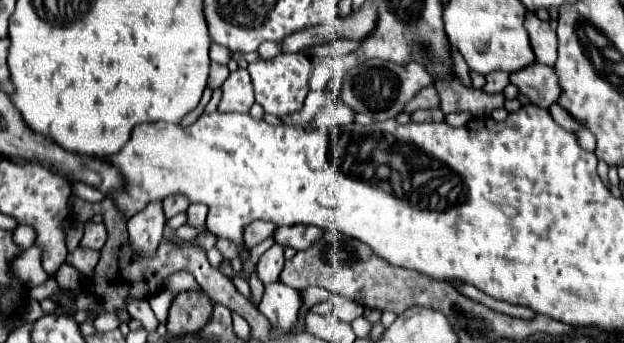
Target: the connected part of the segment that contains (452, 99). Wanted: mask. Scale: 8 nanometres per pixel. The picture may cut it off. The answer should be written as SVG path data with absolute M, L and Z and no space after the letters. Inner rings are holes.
M459 80L435 82L439 94L439 108L443 114L471 112L475 116L491 114L493 108L501 108L505 102L503 94L485 94L485 90L465 88Z

